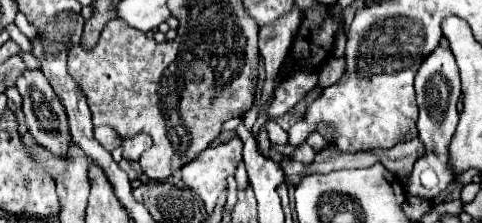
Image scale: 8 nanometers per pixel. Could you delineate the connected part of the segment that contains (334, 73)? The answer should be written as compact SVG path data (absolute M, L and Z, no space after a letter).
M331 56L319 70L319 80L317 80L317 86L321 88L327 88L331 86L333 82L337 82L341 78L341 74L345 72L345 60L343 58L337 58L337 56Z

